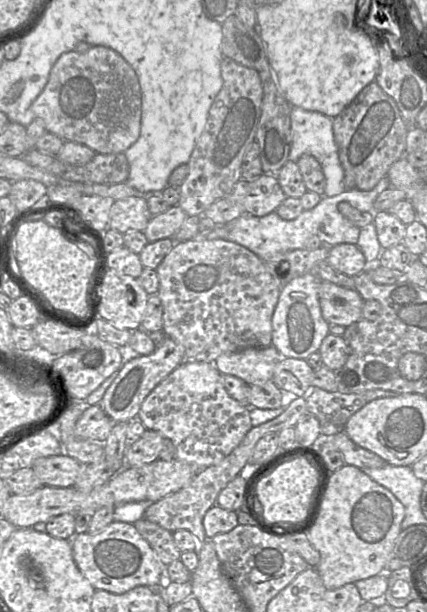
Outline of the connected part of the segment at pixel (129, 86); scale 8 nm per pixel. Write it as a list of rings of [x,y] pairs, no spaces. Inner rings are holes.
[[[91,46],[86,52],[63,53],[53,65],[48,82],[31,105],[35,118],[43,119],[46,131],[64,141],[85,145],[97,153],[124,153],[140,136],[141,87],[133,68],[116,51],[106,46]]]

